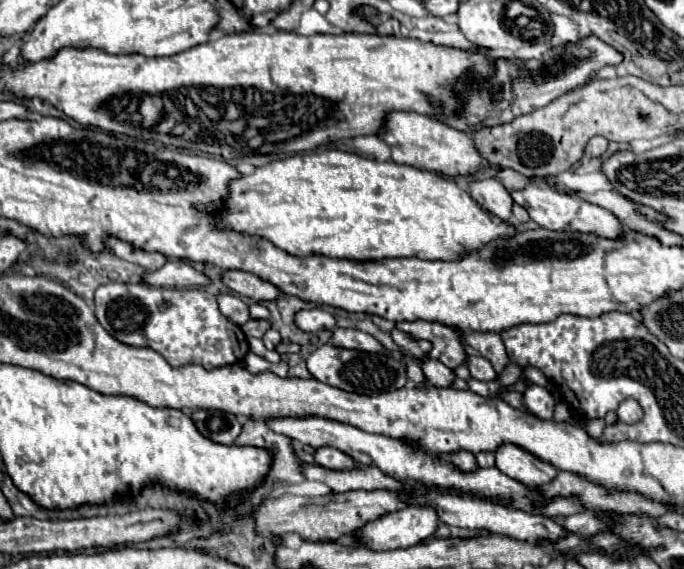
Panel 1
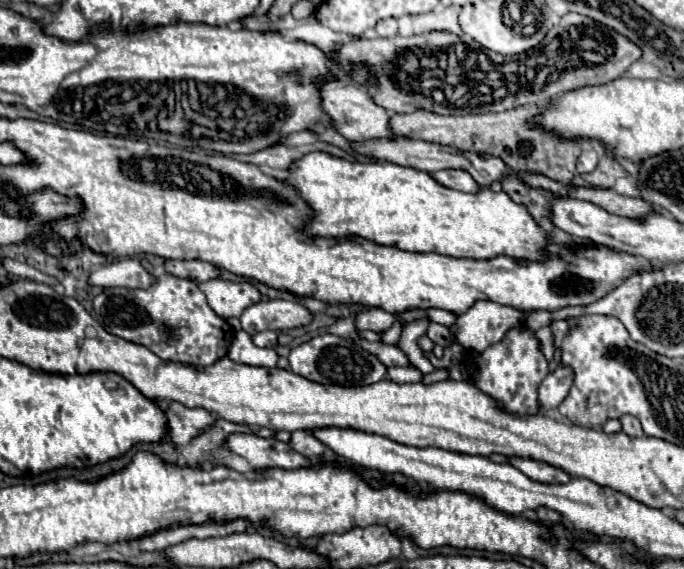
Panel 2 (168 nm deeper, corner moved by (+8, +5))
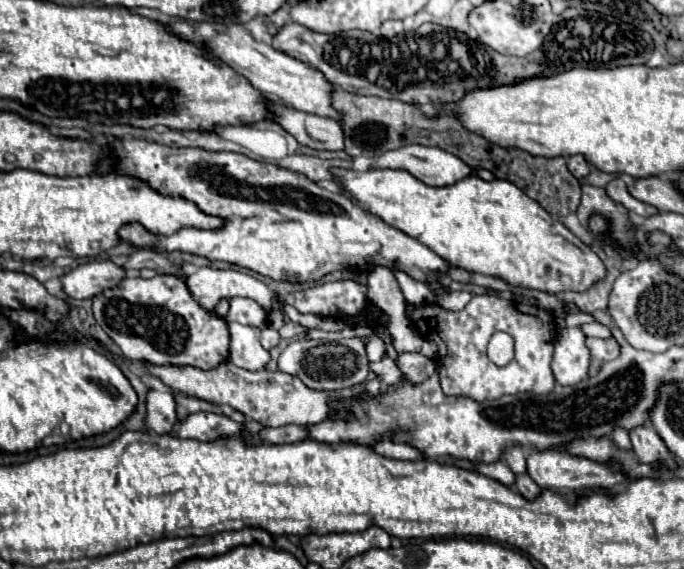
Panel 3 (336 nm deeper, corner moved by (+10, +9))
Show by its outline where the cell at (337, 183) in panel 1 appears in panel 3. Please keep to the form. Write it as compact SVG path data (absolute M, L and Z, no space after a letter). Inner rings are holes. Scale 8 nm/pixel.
M334 168L332 172L342 182L344 192L354 196L354 200L362 202L372 214L380 216L386 224L402 230L404 234L420 240L424 246L434 250L446 262L464 268L468 272L492 276L516 288L532 288L548 294L586 292L596 282L606 278L606 268L590 246L586 246L580 238L576 238L562 222L552 218L544 208L538 208L536 200L530 200L518 186L506 180L484 182L478 176L468 176L452 186L432 188L422 184L406 170L354 172L354 170ZM566 274L572 278L570 286L564 286L560 280Z

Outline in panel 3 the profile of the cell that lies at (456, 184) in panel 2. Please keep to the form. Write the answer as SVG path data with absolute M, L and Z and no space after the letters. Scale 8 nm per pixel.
M420 144L384 152L378 156L372 168L402 168L428 186L450 186L472 172L472 168L466 166L458 156Z

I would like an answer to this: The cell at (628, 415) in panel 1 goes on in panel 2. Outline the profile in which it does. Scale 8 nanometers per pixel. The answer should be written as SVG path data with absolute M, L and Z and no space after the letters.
M624 414L620 418L620 424L622 424L622 430L628 434L628 436L644 436L642 432L642 426L640 426L640 420L632 414Z

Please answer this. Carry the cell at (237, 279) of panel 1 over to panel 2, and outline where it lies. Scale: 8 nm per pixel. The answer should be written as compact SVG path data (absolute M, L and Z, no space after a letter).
M168 260L164 266L166 266L168 274L172 274L176 278L192 280L196 284L220 276L220 270L214 264L202 262L202 260Z

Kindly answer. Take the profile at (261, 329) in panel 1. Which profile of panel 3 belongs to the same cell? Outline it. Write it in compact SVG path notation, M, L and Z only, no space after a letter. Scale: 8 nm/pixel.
M230 298L230 312L224 320L260 328L266 326L266 312L250 298Z

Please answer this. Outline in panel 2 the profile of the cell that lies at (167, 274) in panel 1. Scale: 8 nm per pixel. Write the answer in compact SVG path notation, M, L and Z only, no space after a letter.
M126 258L120 262L112 262L96 268L90 274L90 284L100 288L150 288L156 282L156 276L146 272L136 258Z

